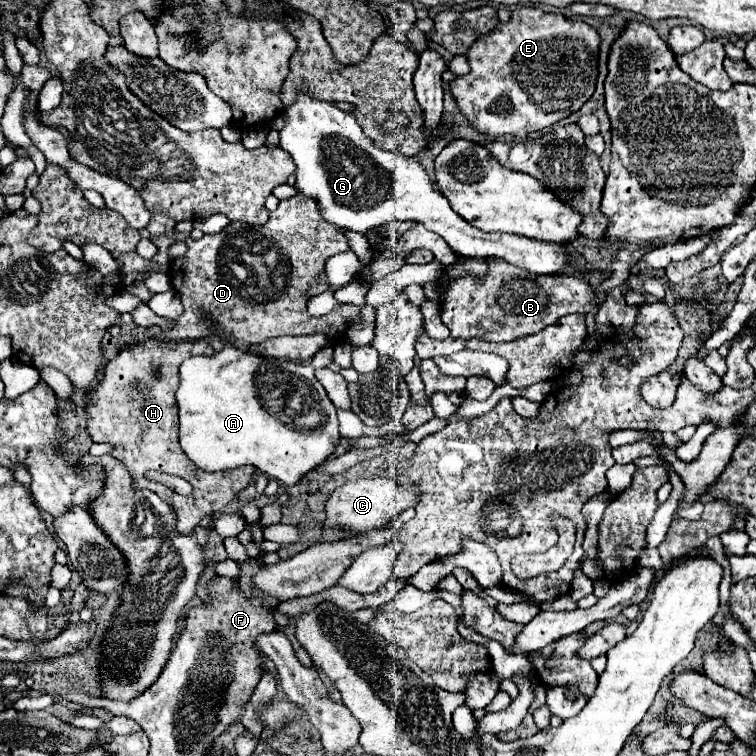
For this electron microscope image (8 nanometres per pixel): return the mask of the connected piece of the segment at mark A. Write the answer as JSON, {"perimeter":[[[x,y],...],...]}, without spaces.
{"perimeter":[[[226,344],[222,352],[210,358],[192,356],[182,362],[176,400],[180,406],[182,450],[198,468],[208,472],[256,466],[266,476],[286,486],[294,486],[304,474],[316,470],[324,460],[328,460],[336,452],[336,446],[342,438],[338,432],[336,406],[330,402],[322,384],[314,378],[312,364],[262,358],[238,350],[230,344]]]}

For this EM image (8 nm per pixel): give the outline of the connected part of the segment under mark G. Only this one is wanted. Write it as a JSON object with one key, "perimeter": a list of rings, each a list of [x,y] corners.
{"perimeter":[[[306,92],[298,94],[298,100],[288,106],[286,110],[286,124],[280,130],[280,148],[290,152],[296,164],[296,188],[300,194],[314,198],[318,204],[318,210],[324,220],[330,224],[338,224],[338,228],[354,230],[354,232],[366,232],[370,228],[388,224],[388,222],[422,222],[430,232],[440,234],[452,252],[460,258],[500,258],[506,260],[518,268],[526,268],[528,272],[534,274],[544,274],[544,276],[556,276],[556,274],[568,274],[572,272],[568,252],[564,250],[562,244],[550,244],[550,242],[540,242],[532,238],[524,238],[518,234],[506,234],[506,232],[482,232],[468,224],[464,218],[460,218],[448,204],[448,200],[434,188],[430,182],[424,166],[408,156],[390,152],[390,150],[378,150],[372,140],[364,136],[360,130],[356,118],[350,112],[338,110],[336,106],[316,100],[308,96]]]}

